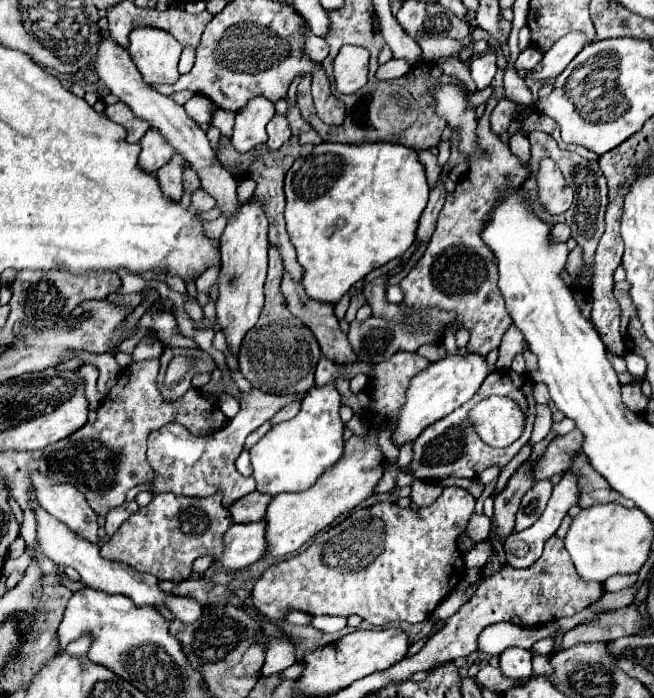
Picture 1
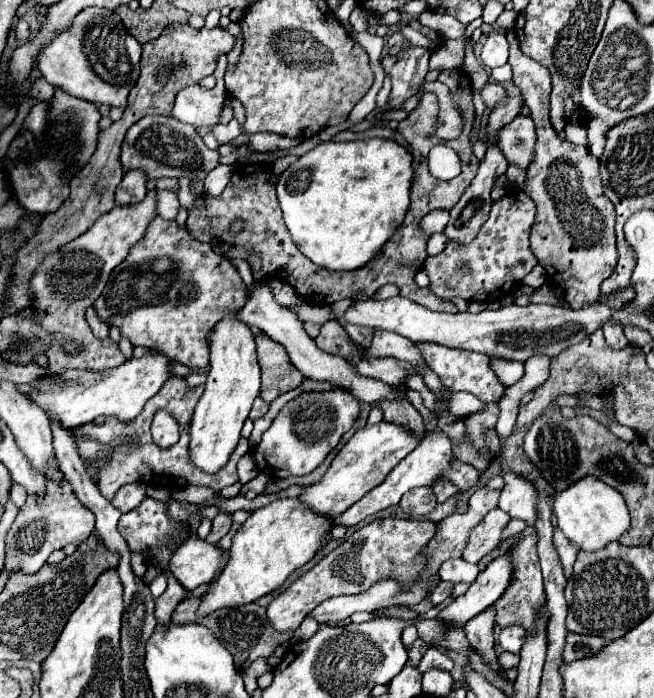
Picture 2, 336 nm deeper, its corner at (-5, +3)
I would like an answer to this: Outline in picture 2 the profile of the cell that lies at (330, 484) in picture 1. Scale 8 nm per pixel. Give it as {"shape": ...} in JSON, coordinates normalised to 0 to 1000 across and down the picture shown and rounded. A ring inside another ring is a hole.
{"shape":[[[422,715],[382,738],[355,772],[352,801],[327,835],[327,844],[309,855],[306,881],[321,881],[330,872],[379,867],[410,850],[419,850],[453,815],[471,807],[489,772],[508,752],[505,744],[468,729],[456,715]]]}

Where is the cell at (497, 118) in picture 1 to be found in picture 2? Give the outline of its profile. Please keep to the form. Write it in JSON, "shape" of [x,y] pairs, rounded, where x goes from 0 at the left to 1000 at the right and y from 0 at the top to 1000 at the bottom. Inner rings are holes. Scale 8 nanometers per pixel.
{"shape":[[[758,208],[746,211],[743,225],[740,225],[740,231],[734,234],[734,242],[731,242],[728,254],[722,256],[719,268],[706,277],[703,288],[688,299],[688,319],[685,319],[682,328],[679,328],[679,337],[682,337],[688,345],[719,348],[719,345],[731,337],[734,325],[737,325],[737,322],[743,319],[743,314],[746,314],[746,302],[749,302],[749,294],[752,294],[749,274],[752,274],[752,268],[755,268],[755,259],[758,259],[765,251],[771,251],[774,242],[777,242],[777,231],[774,231],[774,225],[768,222],[768,216],[765,216]]]}

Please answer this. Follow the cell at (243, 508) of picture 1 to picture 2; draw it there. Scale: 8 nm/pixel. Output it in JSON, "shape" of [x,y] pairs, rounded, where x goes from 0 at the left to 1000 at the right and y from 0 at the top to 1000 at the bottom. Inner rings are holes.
{"shape":[[[336,735],[330,744],[324,744],[324,761],[321,761],[321,766],[312,775],[333,778],[352,761],[352,752],[355,752],[355,738]]]}

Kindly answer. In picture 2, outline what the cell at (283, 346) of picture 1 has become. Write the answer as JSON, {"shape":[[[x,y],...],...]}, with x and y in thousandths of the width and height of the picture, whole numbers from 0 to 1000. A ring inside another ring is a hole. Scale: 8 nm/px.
{"shape":[[[391,483],[391,509],[401,532],[398,569],[407,580],[413,580],[425,566],[453,557],[465,546],[462,534],[453,526],[446,526],[437,500],[413,483]]]}

